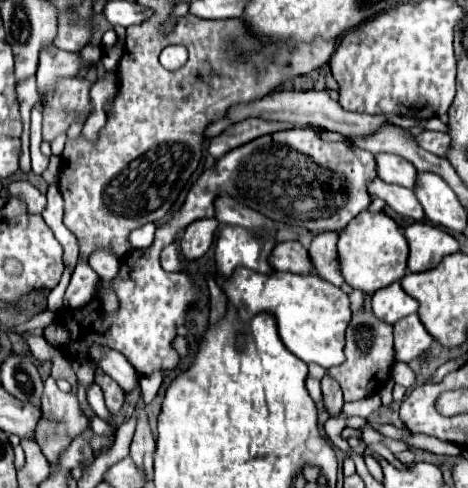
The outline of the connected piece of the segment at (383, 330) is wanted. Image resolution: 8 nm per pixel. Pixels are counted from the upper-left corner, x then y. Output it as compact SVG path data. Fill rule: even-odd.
M365 305L353 313L349 327L347 327L347 343L345 343L345 363L327 369L327 375L331 375L343 389L345 401L359 401L369 395L375 395L389 379L391 365L395 363L395 349L393 349L393 333L391 325L377 319L373 311L365 309Z

